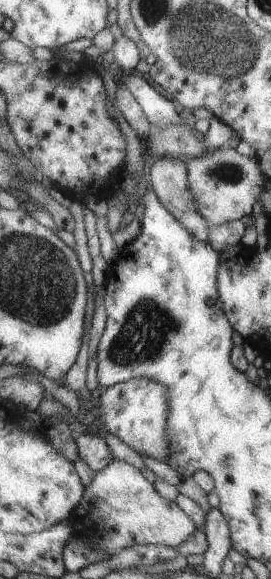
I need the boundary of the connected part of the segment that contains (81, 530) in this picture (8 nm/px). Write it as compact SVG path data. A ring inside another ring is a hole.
M117 459L103 470L94 472L90 485L84 487L80 502L67 520L72 526L70 540L88 540L109 557L134 544L177 548L193 534L190 518L174 502L161 498L153 484L147 482L134 466Z

